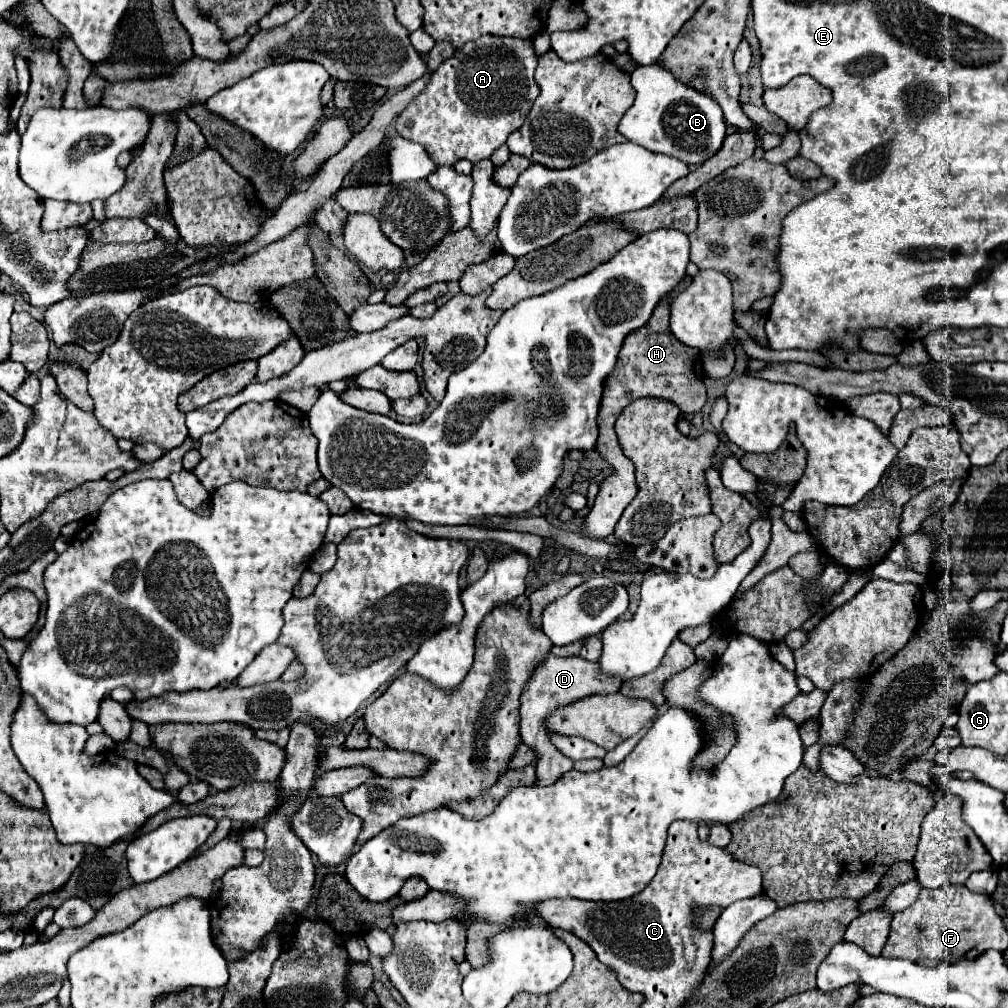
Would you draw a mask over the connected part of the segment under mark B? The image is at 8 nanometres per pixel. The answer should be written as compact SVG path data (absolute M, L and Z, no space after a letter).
M657 64L635 68L631 86L637 92L635 104L625 112L617 126L619 134L623 134L629 142L651 152L673 156L689 166L703 164L711 158L711 154L715 154L715 150L719 150L725 138L725 118L711 96L677 82L671 72Z

